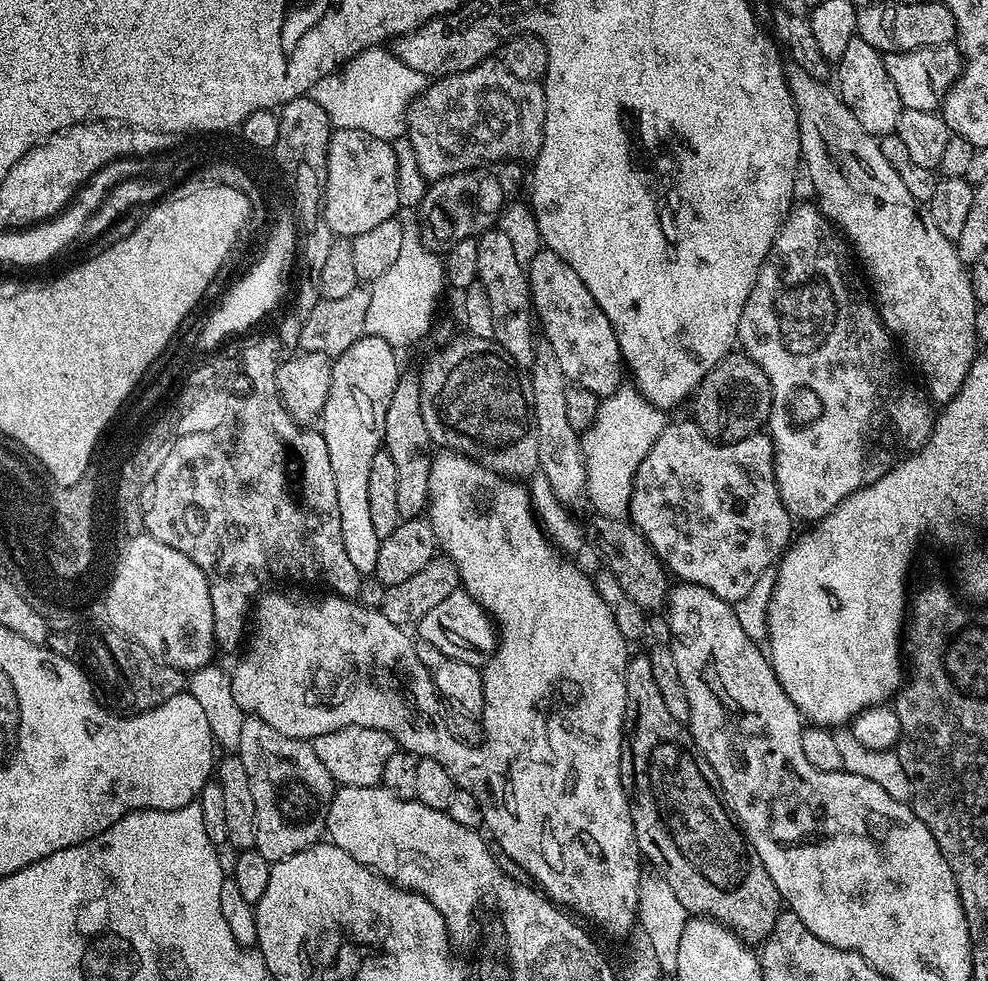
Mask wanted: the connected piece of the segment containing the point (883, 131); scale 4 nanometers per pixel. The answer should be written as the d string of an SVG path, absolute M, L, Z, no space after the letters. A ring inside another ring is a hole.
M853 38L842 58L835 65L834 76L840 79L838 91L844 100L844 105L858 118L862 130L866 134L877 138L893 135L896 131L898 118L902 111L902 105L898 98L898 90L894 90L894 82L890 82L890 74L886 74L884 56L874 46L862 42L859 38Z

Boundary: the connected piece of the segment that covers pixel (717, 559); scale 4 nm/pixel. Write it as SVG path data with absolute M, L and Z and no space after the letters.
M685 418L677 422L669 422L658 434L654 446L650 446L650 452L638 466L636 476L632 479L632 502L630 505L631 523L643 534L648 540L648 544L656 552L656 556L664 563L664 567L677 581L685 584L697 584L714 594L718 598L728 601L729 604L735 605L740 599L745 599L750 590L754 587L754 582L758 581L762 572L767 568L773 567L784 555L793 539L792 524L794 517L782 506L782 498L778 494L776 485L776 475L774 474L774 446L772 437L763 431L756 432L752 436L742 438L733 444L717 444L715 440L707 440L702 434L702 430L696 425L696 421L691 418Z

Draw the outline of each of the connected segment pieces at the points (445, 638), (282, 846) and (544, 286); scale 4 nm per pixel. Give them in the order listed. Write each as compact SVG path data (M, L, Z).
M463 590L448 595L429 610L426 618L420 620L418 631L419 639L430 642L430 646L438 646L447 659L470 662L470 666L475 668L483 669L489 656L496 651L498 629L492 617L470 593Z
M245 715L243 719L236 744L240 747L237 749L242 758L242 766L246 766L246 774L250 778L250 794L254 794L255 851L260 852L262 858L270 862L285 860L321 843L326 832L326 813L328 801L331 800L334 791L334 781L326 766L318 762L318 754L314 754L309 741L295 740L286 734L278 734L274 726L262 722L257 716Z
M541 247L538 254L534 254L532 260L527 261L526 275L528 278L528 292L532 296L532 311L538 321L538 328L542 331L543 339L547 340L548 345L558 354L558 366L562 366L562 374L568 379L569 385L577 388L585 388L593 392L597 398L613 396L622 387L620 379L626 376L626 365L618 338L614 334L614 326L610 326L610 318L602 314L602 306L594 302L594 294L586 290L586 282L574 274L570 266L558 254L554 254L549 248Z

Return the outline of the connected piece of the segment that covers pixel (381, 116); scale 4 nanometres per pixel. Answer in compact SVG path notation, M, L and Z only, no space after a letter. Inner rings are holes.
M383 47L366 48L315 84L312 97L325 110L332 126L358 129L389 142L407 131L407 114L412 100L423 92L425 75L406 66L395 53Z

